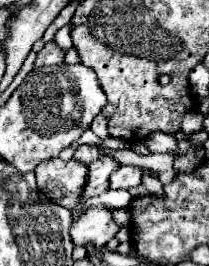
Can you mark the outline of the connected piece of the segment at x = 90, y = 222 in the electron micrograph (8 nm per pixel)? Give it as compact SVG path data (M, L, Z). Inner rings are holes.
M97 206L85 210L79 220L71 226L71 238L75 244L93 242L97 248L103 248L115 234L121 230L117 222L113 222L113 210L107 206Z

